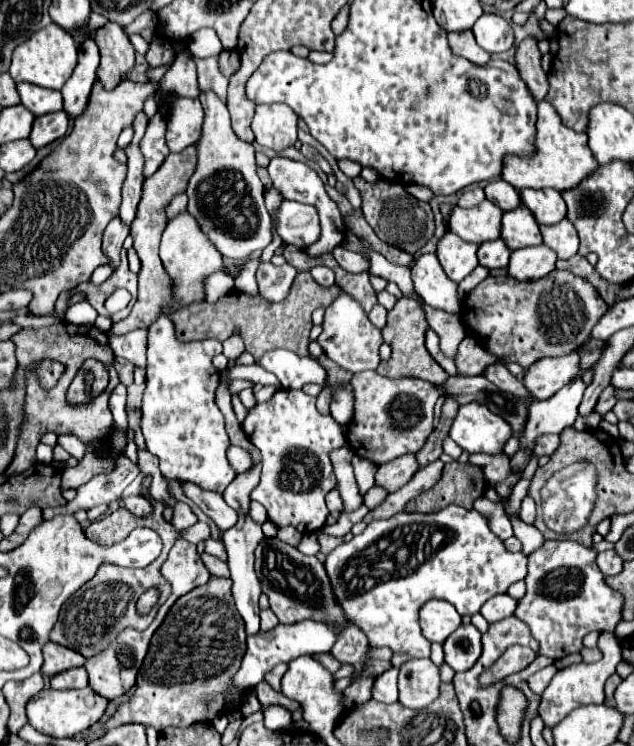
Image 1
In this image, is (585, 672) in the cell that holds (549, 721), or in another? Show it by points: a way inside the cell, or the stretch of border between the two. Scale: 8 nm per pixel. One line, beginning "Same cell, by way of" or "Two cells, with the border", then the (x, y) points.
Same cell, by way of (564, 696), (573, 678)

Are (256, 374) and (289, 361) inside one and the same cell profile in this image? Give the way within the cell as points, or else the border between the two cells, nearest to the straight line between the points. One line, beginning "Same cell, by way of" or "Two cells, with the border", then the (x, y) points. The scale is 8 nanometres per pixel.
Two cells, with the border (256, 362), (260, 367), (262, 367), (262, 369), (265, 369), (266, 371), (273, 373), (278, 378), (278, 381), (280, 382), (280, 387)

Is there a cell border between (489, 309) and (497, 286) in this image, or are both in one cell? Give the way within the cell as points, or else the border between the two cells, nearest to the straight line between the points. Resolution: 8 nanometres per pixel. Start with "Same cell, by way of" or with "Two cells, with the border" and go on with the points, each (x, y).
Same cell, by way of (490, 300)

